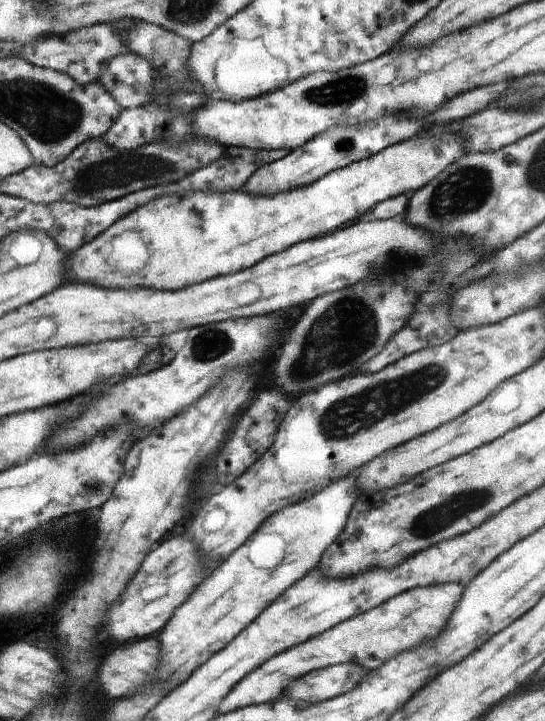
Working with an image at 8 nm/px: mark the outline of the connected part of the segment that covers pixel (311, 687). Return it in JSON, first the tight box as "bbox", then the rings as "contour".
{"bbox":[287,663,367,703],"contour":[[[340,663],[316,669],[292,681],[287,697],[305,703],[322,702],[350,692],[359,685],[367,672],[367,669],[356,663]]]}

